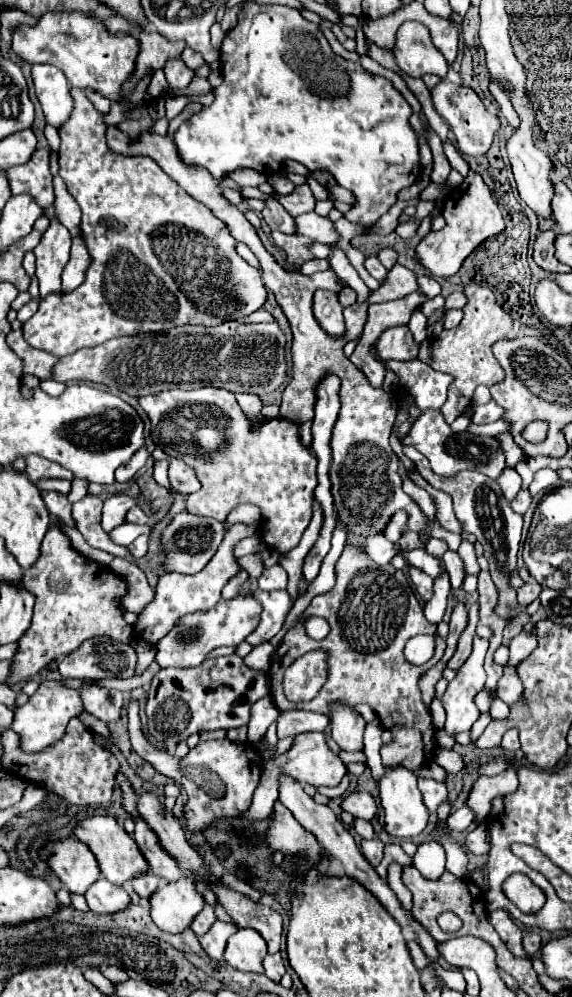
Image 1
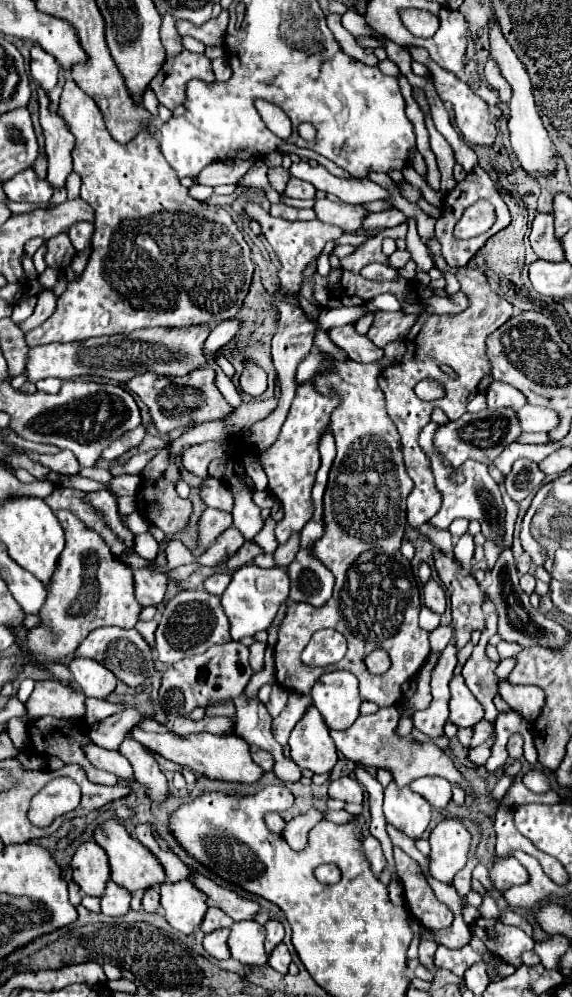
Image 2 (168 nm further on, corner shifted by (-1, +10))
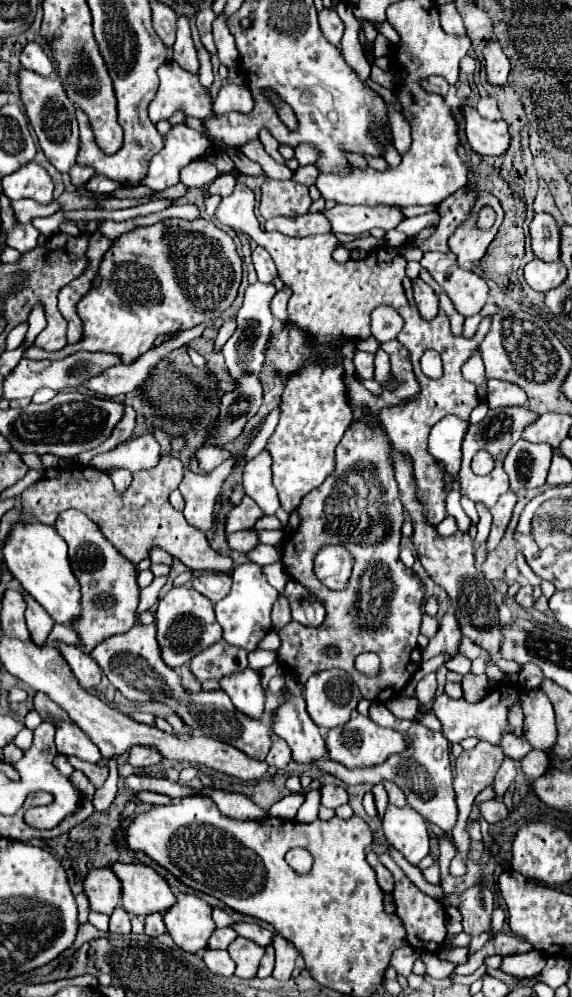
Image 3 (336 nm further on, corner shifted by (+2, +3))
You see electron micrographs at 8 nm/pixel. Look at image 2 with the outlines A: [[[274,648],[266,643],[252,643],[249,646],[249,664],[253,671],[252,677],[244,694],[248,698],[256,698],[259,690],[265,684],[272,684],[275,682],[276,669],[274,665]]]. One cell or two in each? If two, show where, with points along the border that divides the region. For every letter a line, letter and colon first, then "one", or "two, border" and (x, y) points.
A: two, border (266, 642), (263, 665), (259, 670), (253, 672)

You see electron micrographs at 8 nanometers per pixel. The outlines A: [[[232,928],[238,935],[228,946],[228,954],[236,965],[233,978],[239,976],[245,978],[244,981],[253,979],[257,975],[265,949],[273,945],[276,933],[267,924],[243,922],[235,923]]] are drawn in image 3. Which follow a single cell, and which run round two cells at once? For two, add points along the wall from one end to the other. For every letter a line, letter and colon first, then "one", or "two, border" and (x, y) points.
A: two, border (238, 937), (242, 936), (251, 939), (265, 948)

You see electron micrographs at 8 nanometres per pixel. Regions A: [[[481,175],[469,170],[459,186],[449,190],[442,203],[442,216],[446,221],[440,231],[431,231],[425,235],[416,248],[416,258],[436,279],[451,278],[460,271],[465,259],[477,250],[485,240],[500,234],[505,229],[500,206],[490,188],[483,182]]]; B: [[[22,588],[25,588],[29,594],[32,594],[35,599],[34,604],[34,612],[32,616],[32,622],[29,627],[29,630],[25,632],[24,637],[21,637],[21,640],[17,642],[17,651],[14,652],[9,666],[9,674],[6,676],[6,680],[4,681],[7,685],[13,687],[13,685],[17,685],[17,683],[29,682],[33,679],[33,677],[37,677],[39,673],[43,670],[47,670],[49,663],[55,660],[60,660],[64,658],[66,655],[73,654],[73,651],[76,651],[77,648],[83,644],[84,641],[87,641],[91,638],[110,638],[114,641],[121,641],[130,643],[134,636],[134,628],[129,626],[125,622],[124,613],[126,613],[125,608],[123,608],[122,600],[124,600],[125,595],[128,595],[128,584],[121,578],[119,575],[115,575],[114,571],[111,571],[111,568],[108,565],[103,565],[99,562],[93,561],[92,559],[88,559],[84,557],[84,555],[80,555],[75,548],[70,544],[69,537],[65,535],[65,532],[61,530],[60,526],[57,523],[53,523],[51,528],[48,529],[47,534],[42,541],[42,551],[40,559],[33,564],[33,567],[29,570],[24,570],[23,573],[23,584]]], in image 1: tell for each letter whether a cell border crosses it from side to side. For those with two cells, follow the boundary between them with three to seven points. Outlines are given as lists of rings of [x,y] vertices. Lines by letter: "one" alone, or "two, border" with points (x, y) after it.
A: one
B: one

